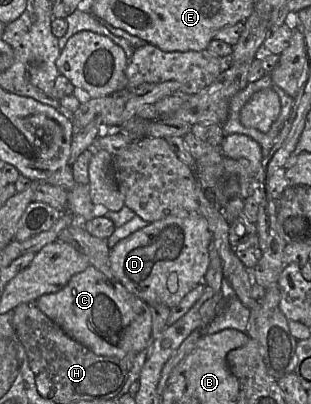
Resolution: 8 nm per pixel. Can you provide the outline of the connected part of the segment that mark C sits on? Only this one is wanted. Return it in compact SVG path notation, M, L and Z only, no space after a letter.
M92 265L72 276L60 291L40 296L37 304L68 336L99 356L123 358L129 353L139 353L153 339L149 305Z

